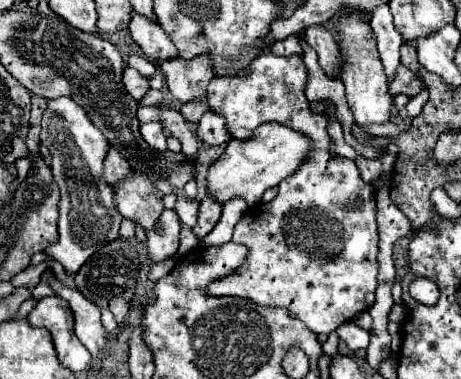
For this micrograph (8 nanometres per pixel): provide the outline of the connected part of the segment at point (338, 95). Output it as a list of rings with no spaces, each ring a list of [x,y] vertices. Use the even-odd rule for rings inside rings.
[[[302,39],[300,41],[304,47],[304,65],[308,67],[308,83],[306,83],[306,99],[310,103],[330,99],[334,109],[336,109],[336,117],[342,125],[344,140],[350,147],[354,147],[354,151],[360,157],[366,159],[378,159],[382,157],[380,151],[376,151],[370,145],[360,145],[354,137],[352,137],[351,129],[354,125],[354,116],[345,97],[345,87],[338,79],[330,79],[326,77],[326,73],[322,71],[322,67],[318,65],[318,55],[316,51]]]

